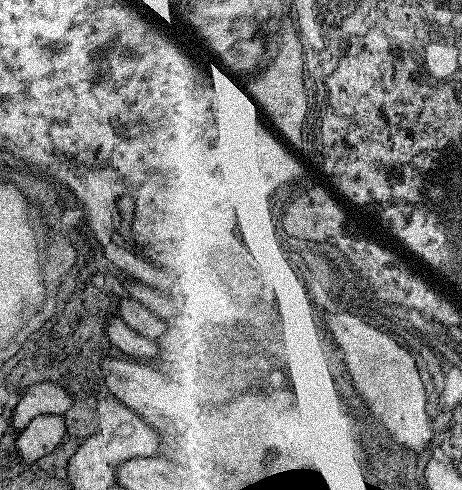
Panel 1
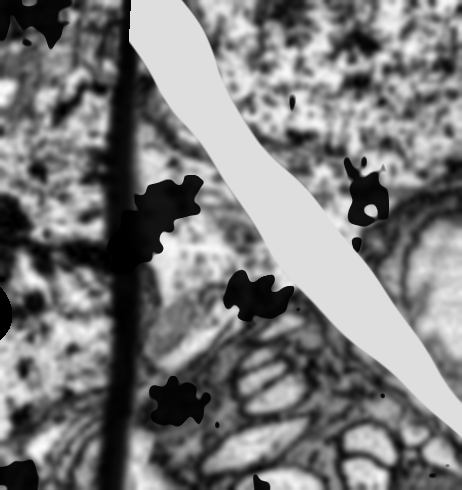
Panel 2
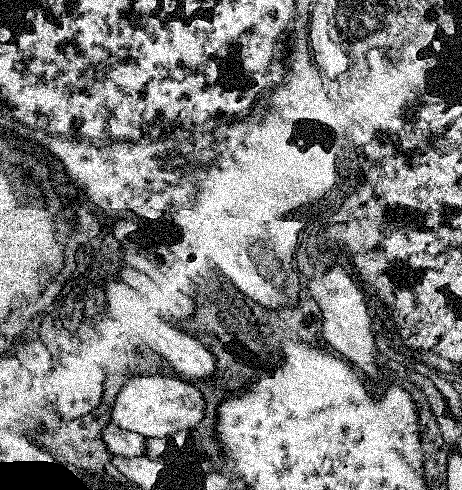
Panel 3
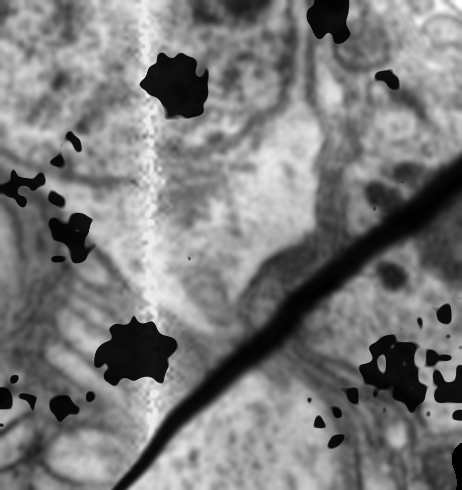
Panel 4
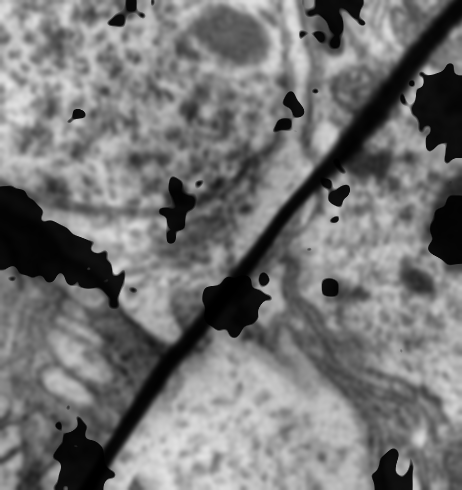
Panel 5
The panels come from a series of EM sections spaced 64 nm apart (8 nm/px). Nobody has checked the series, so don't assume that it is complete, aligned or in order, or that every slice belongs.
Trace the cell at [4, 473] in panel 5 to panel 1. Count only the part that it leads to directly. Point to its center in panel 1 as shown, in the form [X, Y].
[40, 438]

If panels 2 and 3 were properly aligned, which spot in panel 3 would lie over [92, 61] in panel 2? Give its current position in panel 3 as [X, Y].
[396, 32]

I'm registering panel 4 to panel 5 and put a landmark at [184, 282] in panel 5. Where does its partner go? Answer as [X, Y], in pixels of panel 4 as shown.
[185, 240]

